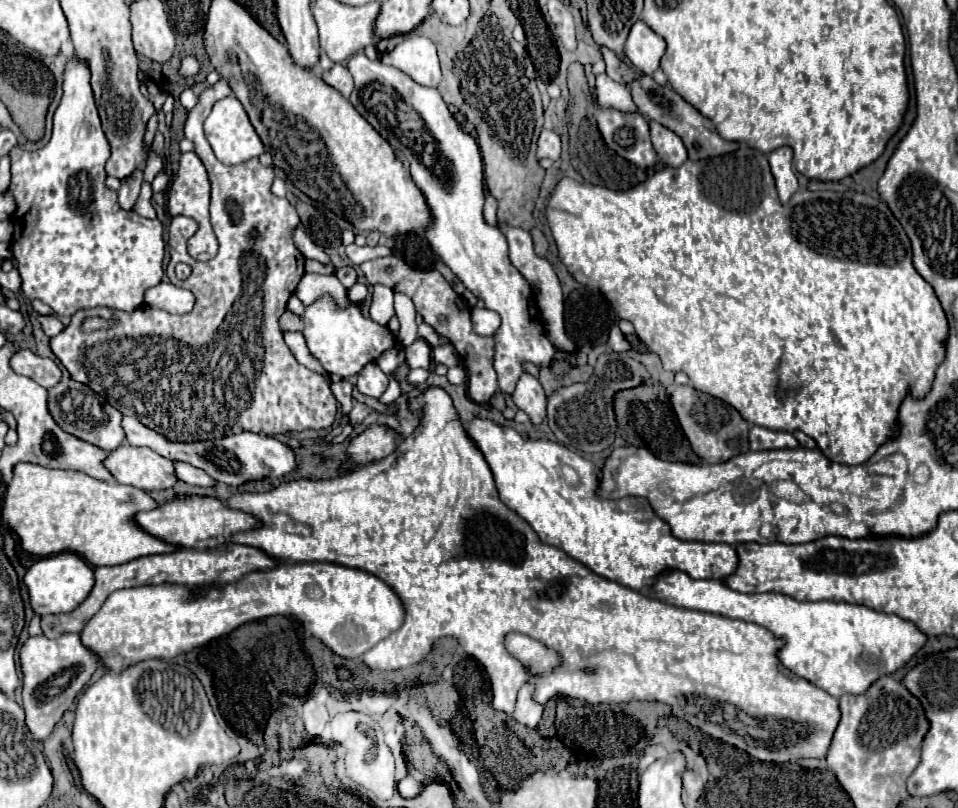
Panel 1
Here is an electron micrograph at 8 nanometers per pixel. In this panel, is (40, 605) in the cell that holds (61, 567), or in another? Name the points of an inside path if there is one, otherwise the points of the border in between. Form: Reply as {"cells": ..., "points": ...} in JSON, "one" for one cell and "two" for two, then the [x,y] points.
{"cells":"one","points":[[40,584]]}

